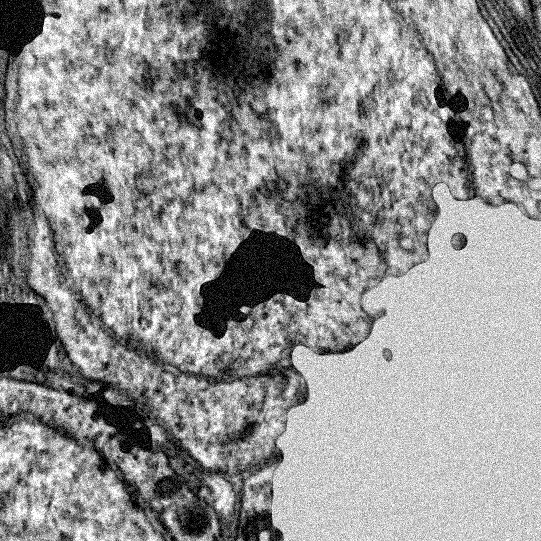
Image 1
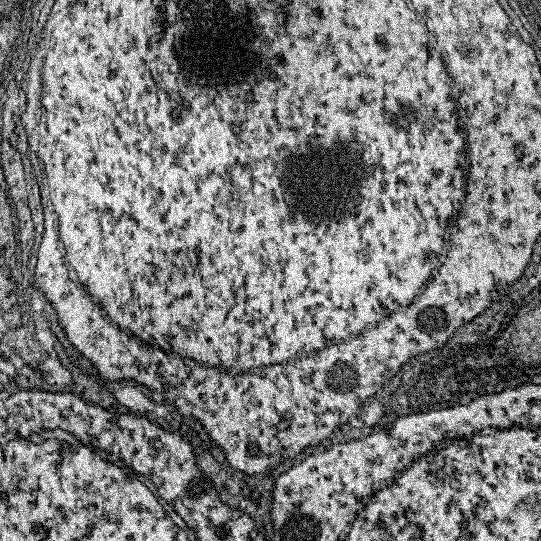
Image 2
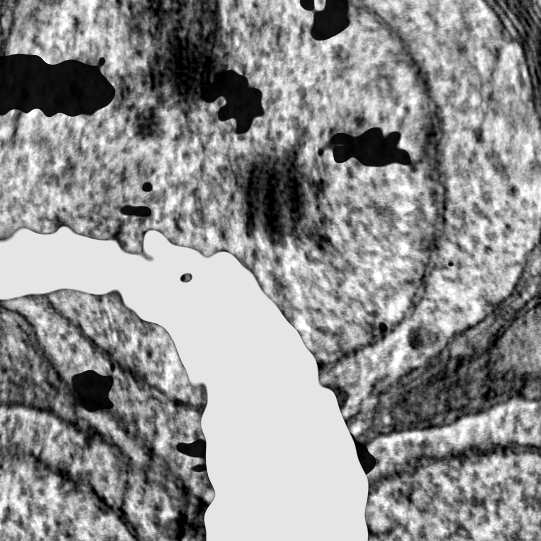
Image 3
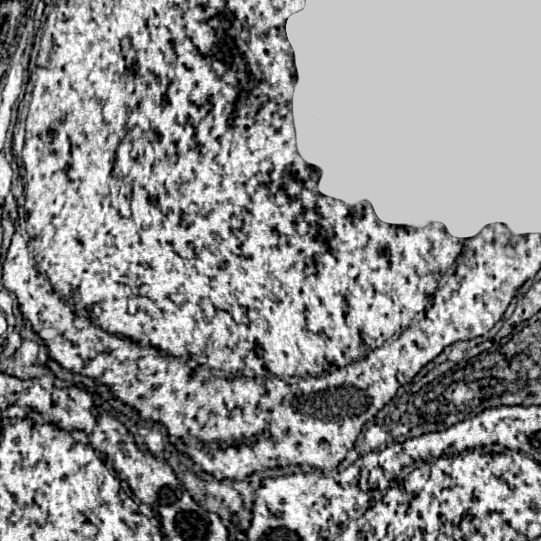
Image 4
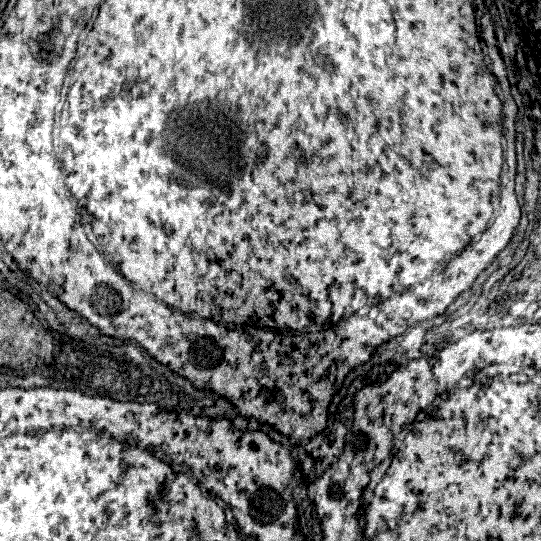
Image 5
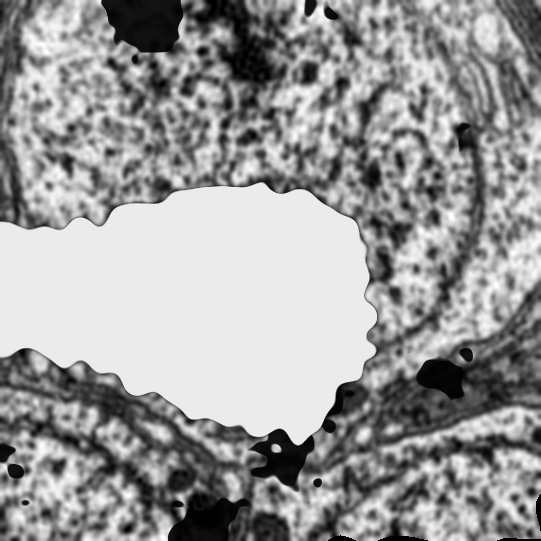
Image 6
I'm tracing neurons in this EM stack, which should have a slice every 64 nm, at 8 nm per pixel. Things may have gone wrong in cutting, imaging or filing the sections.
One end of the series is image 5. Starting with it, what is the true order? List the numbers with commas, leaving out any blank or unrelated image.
5, 2, 3, 1, 6, 4

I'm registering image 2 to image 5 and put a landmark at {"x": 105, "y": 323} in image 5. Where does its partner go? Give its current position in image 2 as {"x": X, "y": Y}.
{"x": 441, "y": 336}

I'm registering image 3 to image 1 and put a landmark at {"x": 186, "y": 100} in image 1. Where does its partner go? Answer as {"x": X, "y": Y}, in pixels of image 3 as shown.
{"x": 150, "y": 111}

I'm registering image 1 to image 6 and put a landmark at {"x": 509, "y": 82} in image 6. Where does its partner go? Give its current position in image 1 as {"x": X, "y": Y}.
{"x": 492, "y": 85}

